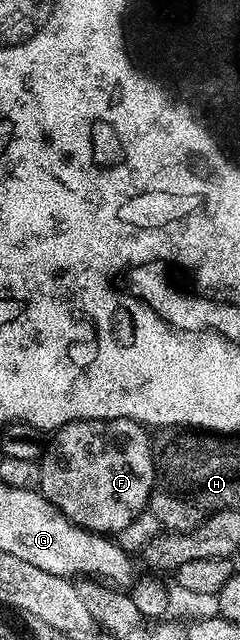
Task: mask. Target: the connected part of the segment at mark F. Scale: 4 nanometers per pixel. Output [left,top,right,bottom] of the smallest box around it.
[38,419,157,536]

